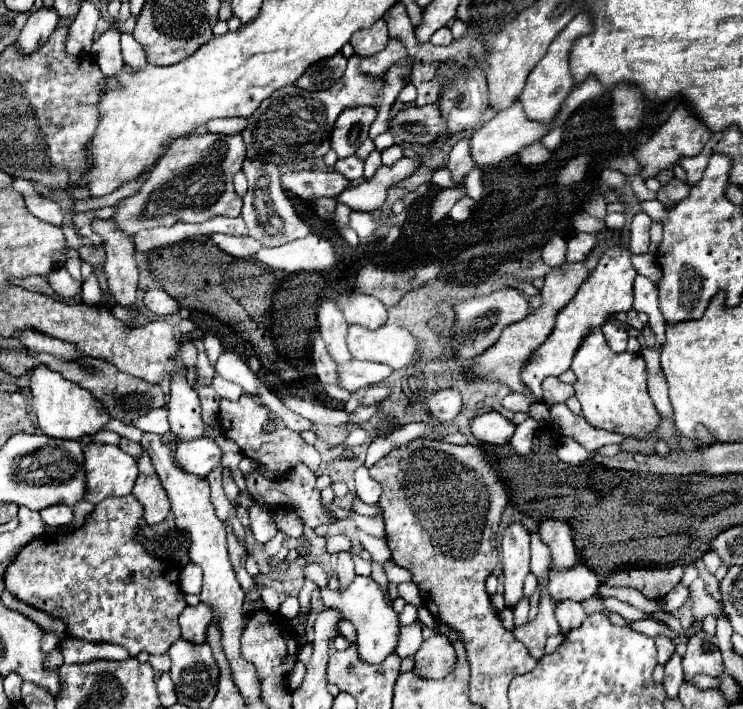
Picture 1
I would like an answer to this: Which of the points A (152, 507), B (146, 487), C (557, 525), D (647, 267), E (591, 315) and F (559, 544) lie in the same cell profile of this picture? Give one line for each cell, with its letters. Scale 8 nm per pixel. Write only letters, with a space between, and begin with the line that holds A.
A B
C F
D
E

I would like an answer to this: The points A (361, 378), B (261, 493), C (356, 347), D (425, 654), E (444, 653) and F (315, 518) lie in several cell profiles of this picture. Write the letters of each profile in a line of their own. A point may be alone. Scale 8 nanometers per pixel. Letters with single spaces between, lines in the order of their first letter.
A
B F
C
D E

